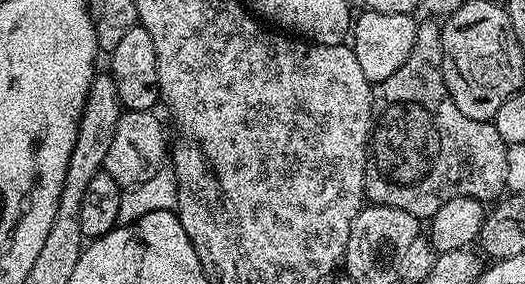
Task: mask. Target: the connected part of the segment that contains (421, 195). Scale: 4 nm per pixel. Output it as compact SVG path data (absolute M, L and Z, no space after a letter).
M433 17L426 20L426 23L421 21L417 24L415 45L411 45L407 61L403 61L391 77L373 87L373 129L365 168L365 194L373 203L403 209L421 221L433 216L439 205L447 205L451 197L470 195L482 201L496 200L506 190L509 152L503 137L499 137L499 129L495 129L491 121L480 123L471 117L463 117L463 113L459 113L459 105L451 101L451 93L441 72L442 24Z

